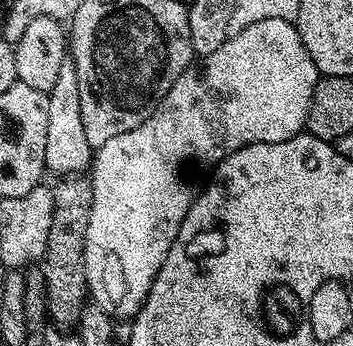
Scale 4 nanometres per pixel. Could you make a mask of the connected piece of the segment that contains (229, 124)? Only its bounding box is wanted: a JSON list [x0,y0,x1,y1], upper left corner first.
[86,19,318,319]

